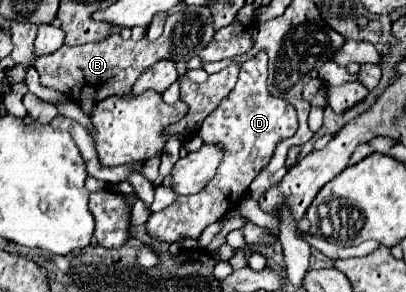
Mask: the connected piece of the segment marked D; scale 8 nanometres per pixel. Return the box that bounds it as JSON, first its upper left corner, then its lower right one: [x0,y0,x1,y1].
[147,52,297,242]

